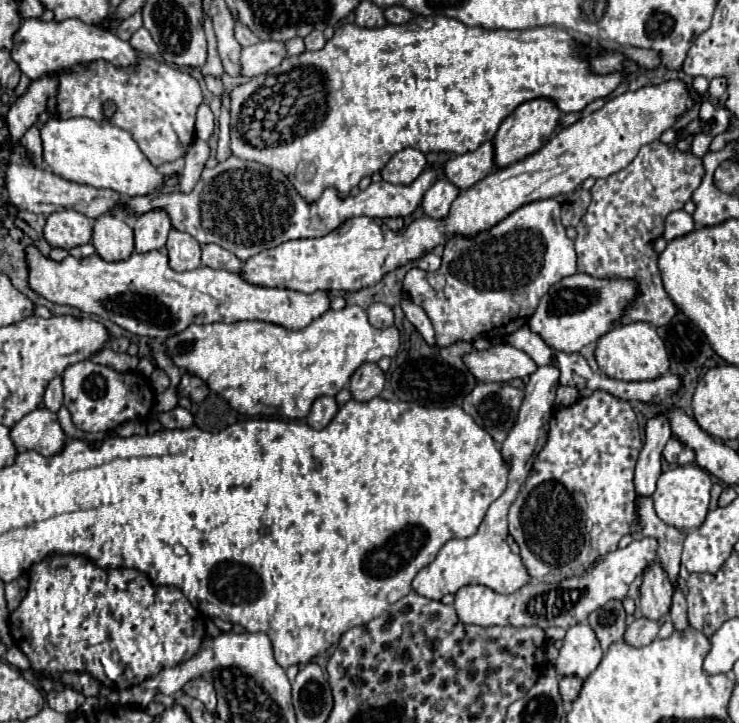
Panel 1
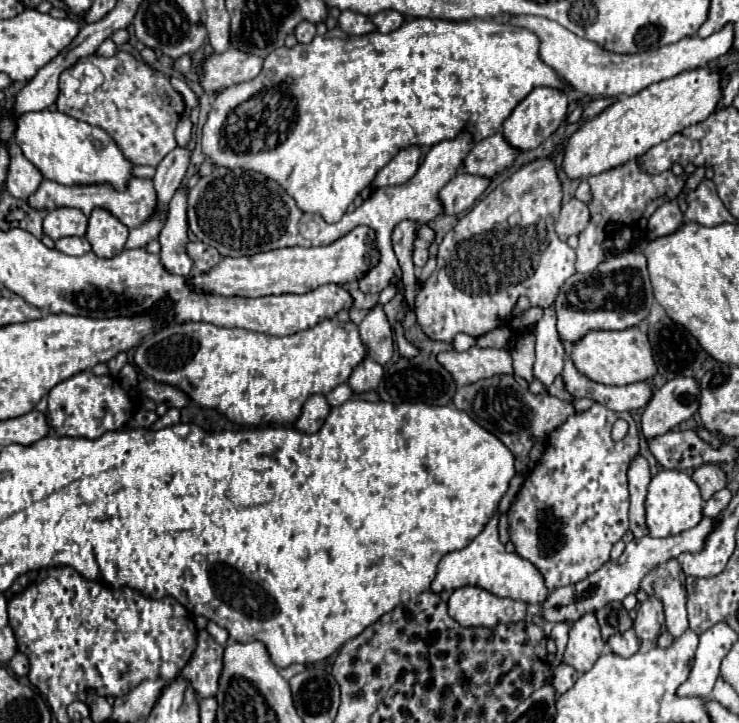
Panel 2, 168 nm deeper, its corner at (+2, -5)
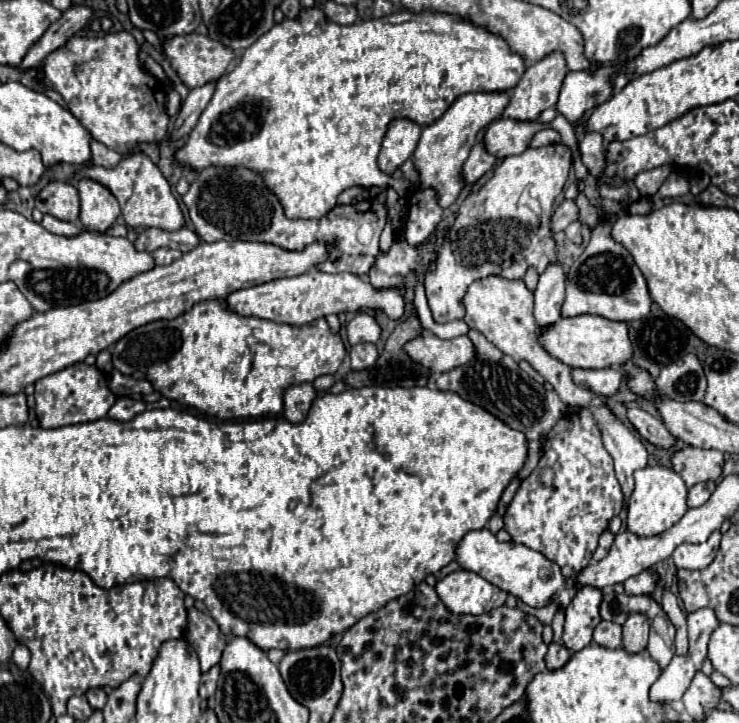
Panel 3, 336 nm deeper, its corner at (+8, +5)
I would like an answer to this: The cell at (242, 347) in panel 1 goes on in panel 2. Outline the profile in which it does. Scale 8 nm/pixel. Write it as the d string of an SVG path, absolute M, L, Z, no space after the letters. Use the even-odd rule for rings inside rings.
M324 319L322 323L314 325L312 329L306 329L306 331L300 331L300 333L294 333L294 335L288 335L288 337L272 337L272 335L264 335L264 333L256 333L256 331L248 331L248 329L224 329L224 327L216 327L216 325L210 325L210 323L172 323L168 327L162 327L160 331L156 331L154 335L146 335L142 339L142 343L138 345L138 351L134 353L134 363L140 367L140 371L144 371L146 375L154 377L156 381L160 383L170 383L182 391L186 391L186 395L190 395L190 399L194 403L198 403L200 407L212 407L212 409L218 409L220 413L224 413L230 421L238 423L238 425L262 425L262 423L268 423L268 425L294 425L302 413L302 407L306 403L306 399L310 395L328 395L334 387L342 385L348 381L350 373L354 371L354 367L364 359L368 357L368 347L360 341L360 333L358 333L358 325L352 323L352 321L346 321L346 323L340 323L338 319Z

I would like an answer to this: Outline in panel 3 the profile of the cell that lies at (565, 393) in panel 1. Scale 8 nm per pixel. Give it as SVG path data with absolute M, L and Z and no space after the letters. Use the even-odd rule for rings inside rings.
M472 329L468 337L474 343L474 359L466 365L442 373L436 379L436 387L444 391L454 391L466 401L472 401L488 409L492 415L500 417L512 429L526 433L526 437L544 439L548 431L556 425L556 421L568 413L568 407L560 401L560 397L556 397L554 391L546 391L538 381L534 381L526 371L522 371L512 357L504 355L490 341L486 341L482 333L476 333Z

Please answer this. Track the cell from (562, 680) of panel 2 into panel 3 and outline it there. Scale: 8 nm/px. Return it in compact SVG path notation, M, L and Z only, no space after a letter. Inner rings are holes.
M550 643L548 653L546 653L546 667L548 669L560 669L560 665L566 665L570 655L572 653L562 643Z

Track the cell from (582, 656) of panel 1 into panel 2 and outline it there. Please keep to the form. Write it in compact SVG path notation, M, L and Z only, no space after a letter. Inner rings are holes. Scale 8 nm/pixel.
M584 615L570 627L570 639L564 649L564 663L574 667L580 675L590 671L602 655L604 643L600 641L600 627L594 615Z

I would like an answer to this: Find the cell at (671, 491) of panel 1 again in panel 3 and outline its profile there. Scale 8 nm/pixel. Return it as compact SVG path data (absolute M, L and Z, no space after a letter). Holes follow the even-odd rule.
M662 465L644 467L634 473L634 481L636 481L636 487L632 497L628 499L628 513L626 513L626 527L634 535L638 537L658 535L670 529L676 521L680 521L680 517L688 511L688 505L686 505L688 487L684 485L682 477L672 469Z

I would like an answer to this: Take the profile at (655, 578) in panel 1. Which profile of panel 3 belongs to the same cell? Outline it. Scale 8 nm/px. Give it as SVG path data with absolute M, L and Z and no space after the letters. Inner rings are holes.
M634 613L622 625L622 649L628 653L642 653L648 643L648 629L650 623L644 615Z

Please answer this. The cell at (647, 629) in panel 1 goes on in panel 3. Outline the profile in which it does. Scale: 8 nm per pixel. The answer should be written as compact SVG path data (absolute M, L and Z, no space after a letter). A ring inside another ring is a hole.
M600 621L594 629L594 643L606 649L618 649L622 645L622 627L612 621Z

